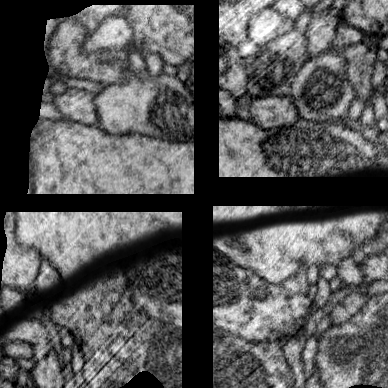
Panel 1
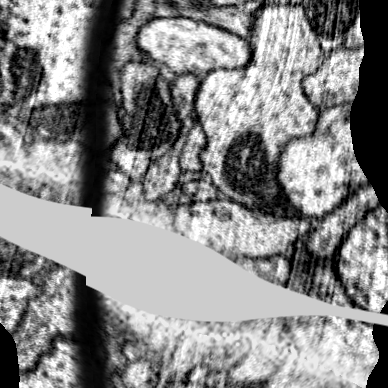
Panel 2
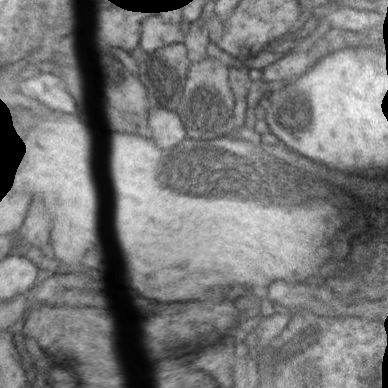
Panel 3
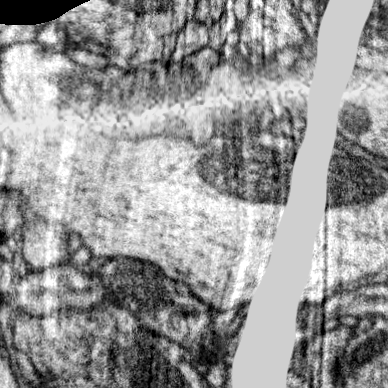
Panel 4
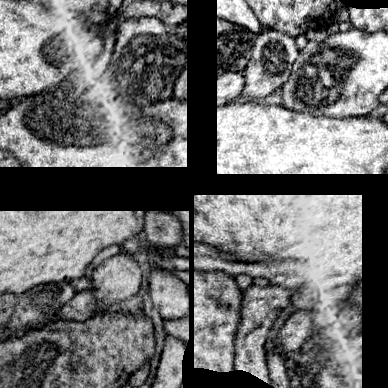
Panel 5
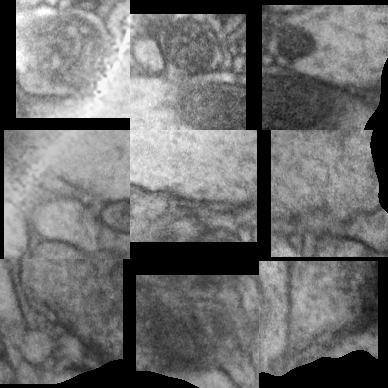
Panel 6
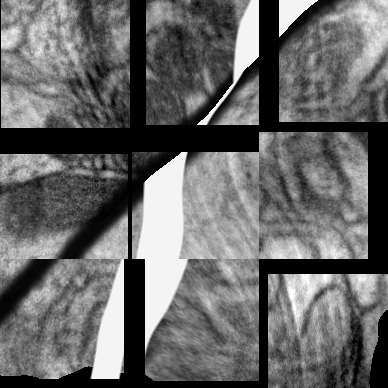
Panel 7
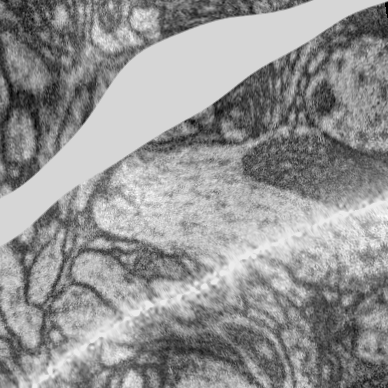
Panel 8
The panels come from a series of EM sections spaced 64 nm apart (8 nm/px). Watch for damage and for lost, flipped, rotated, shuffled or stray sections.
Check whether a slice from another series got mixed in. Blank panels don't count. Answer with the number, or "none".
2

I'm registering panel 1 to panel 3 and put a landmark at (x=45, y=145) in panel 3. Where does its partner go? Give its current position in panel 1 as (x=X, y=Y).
(x=65, y=159)

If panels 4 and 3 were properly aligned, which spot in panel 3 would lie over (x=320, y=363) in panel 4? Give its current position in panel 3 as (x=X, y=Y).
(x=263, y=345)

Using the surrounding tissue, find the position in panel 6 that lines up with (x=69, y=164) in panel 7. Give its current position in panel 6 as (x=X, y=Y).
(x=289, y=62)

